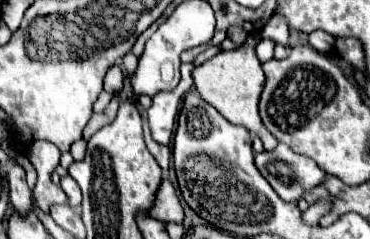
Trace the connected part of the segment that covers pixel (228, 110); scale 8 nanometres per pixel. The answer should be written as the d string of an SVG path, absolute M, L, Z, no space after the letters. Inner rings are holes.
M248 37L238 49L232 51L222 51L216 57L212 57L210 61L194 67L192 77L196 81L196 89L200 93L200 97L210 103L212 107L216 107L220 111L220 115L224 115L230 123L234 125L242 125L246 127L250 133L258 135L260 141L264 143L264 149L274 149L278 141L276 137L262 125L260 115L258 115L258 99L264 87L264 71L260 67L260 61L256 57L256 47L258 39L256 37Z

